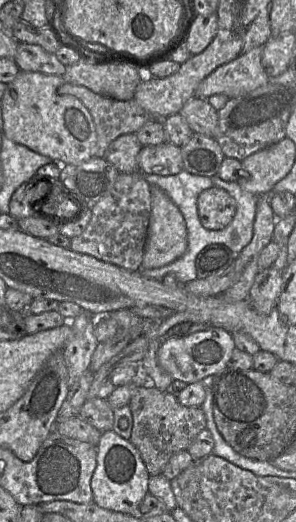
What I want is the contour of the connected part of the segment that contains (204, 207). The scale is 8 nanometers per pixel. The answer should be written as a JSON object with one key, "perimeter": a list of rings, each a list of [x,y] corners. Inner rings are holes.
{"perimeter":[[[213,186],[200,193],[197,208],[203,227],[209,230],[222,230],[234,219],[237,204],[226,190]]]}

